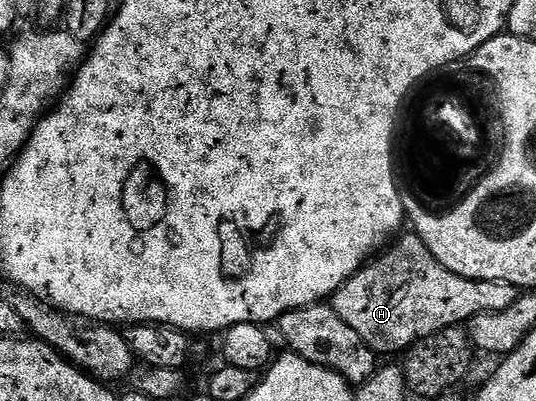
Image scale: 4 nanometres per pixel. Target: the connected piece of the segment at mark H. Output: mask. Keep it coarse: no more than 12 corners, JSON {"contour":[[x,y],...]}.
{"contour":[[401,236],[332,297],[375,354],[505,310],[473,280]]}

